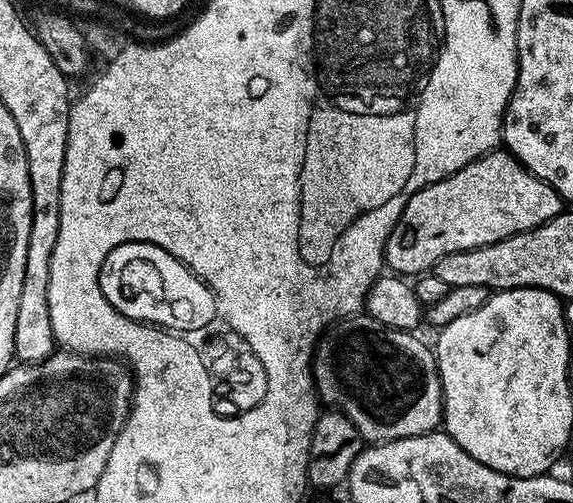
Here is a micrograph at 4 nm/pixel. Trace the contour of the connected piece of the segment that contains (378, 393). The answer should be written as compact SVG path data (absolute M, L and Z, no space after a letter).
M351 316L333 323L318 339L312 363L317 397L327 407L346 414L348 420L356 424L356 432L360 432L367 443L391 442L429 434L437 431L443 421L438 362L434 359L433 349L425 346L417 336L417 333L408 330L393 330L369 316Z

